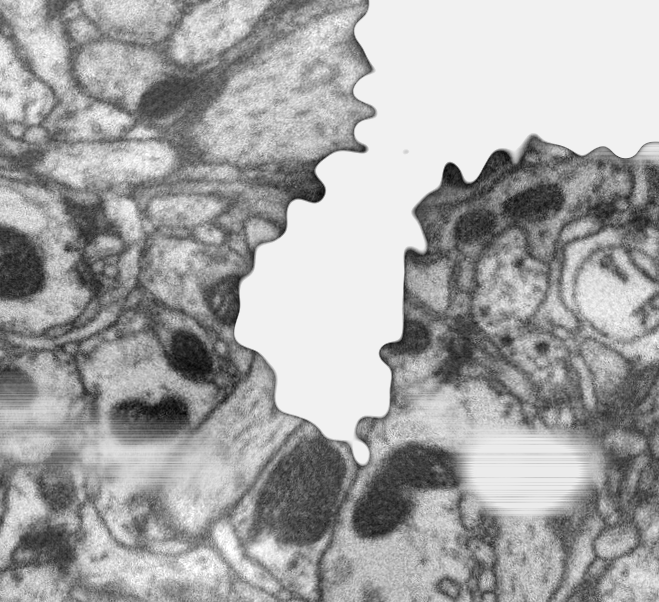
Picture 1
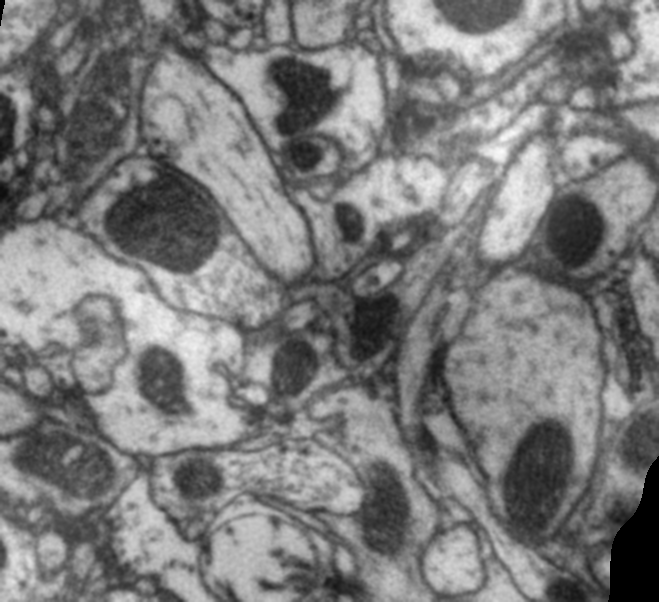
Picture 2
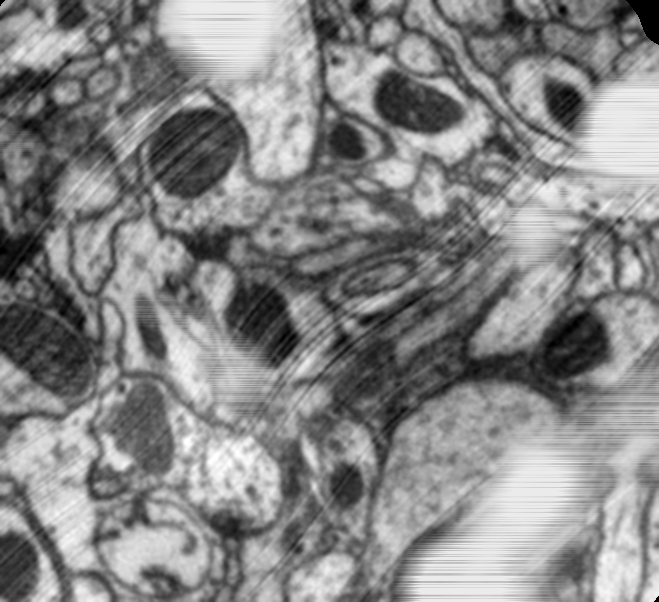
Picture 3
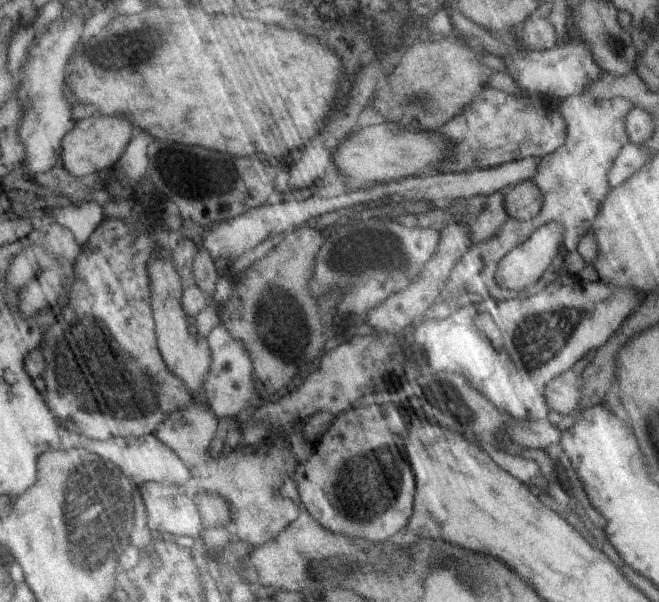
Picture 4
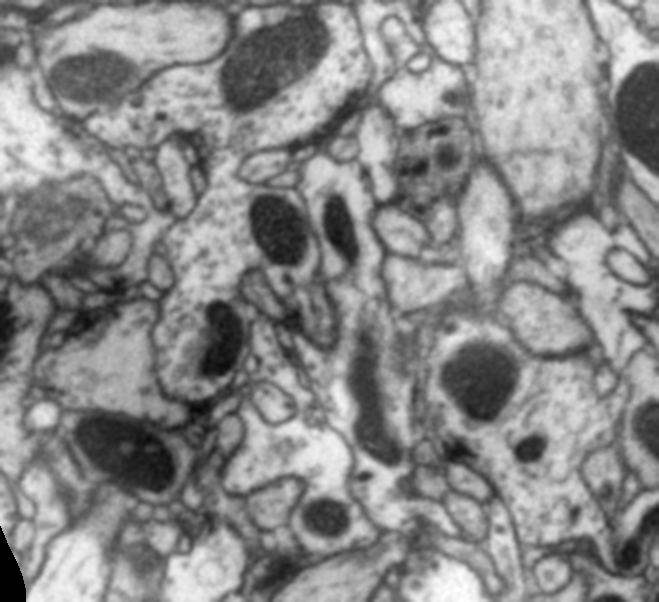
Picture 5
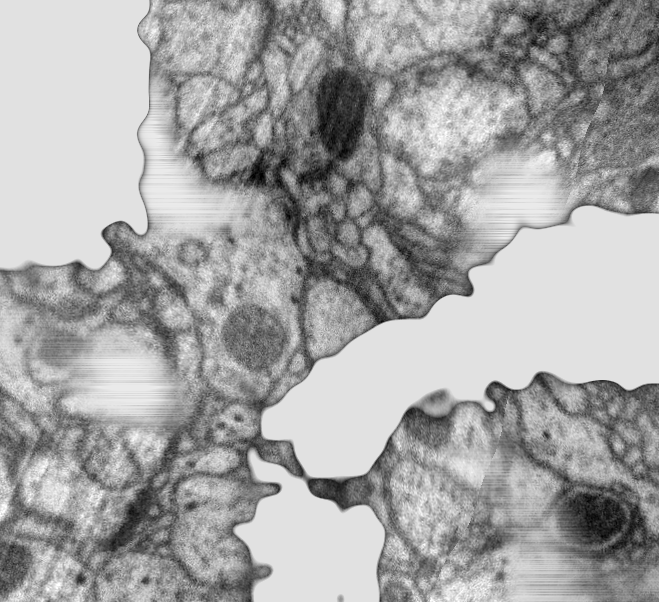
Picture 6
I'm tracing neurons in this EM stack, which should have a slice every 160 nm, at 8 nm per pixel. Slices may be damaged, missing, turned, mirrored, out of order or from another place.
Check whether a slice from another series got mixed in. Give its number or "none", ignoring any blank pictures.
6

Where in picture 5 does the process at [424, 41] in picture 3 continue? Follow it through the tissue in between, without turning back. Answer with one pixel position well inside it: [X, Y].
[269, 506]

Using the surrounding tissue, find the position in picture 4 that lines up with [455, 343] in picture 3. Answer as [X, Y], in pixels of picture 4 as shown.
[377, 176]

